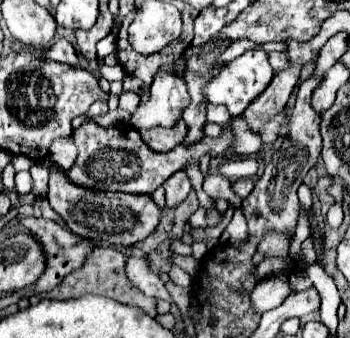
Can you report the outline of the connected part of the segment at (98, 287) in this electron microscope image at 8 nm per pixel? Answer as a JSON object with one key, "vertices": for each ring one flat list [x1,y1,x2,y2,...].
{"vertices":[[94,248,94,252,88,254,88,260,84,260,84,266,78,268,76,272,70,272,62,284,58,284,52,292,40,292,40,294,34,294,30,298,30,304,38,304,40,300,46,300,46,298,60,298,60,300,68,300,68,298,80,298,84,294,98,294,98,296,106,296,106,298,112,298,120,304,126,304,126,306,136,306,136,308,142,308,144,312,148,312,148,316,156,316,156,310,154,310,154,298,148,298,144,296,136,286,132,286,124,274,124,264,126,264,126,256,120,254,118,250,114,248]]}

